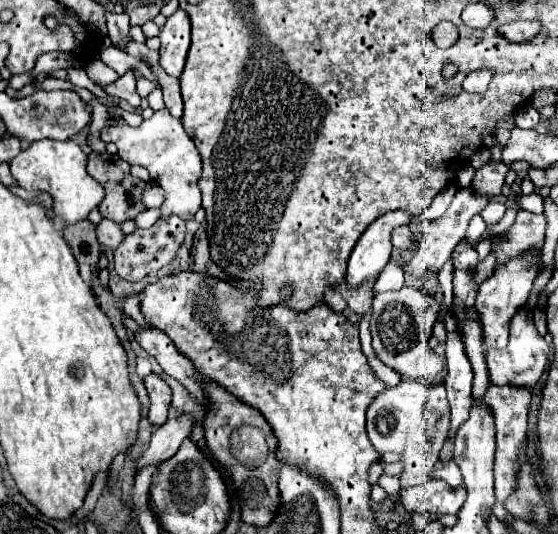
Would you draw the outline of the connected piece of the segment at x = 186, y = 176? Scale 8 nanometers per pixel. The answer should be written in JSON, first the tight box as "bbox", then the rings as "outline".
{"bbox":[100,108,202,220],"outline":[[[164,108],[152,118],[144,120],[140,126],[132,128],[120,116],[110,114],[100,136],[104,142],[114,142],[118,146],[118,156],[122,160],[144,166],[154,182],[160,178],[160,186],[166,192],[166,200],[162,204],[162,218],[168,218],[170,214],[176,214],[182,220],[194,218],[202,204],[202,192],[198,188],[198,180],[202,176],[202,160],[194,146],[194,140],[188,136],[188,132],[184,132],[180,118],[170,116],[170,112]]]}

